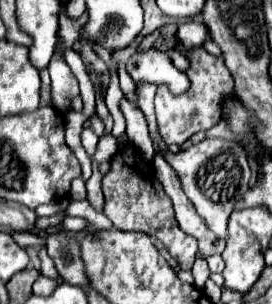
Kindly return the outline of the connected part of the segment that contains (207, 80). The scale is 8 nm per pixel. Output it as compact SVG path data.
M177 44L177 48L191 60L189 70L185 72L191 80L191 88L183 96L171 96L167 92L167 88L161 86L155 94L156 121L161 138L165 140L167 146L183 144L187 138L191 138L199 130L209 130L211 126L215 126L221 120L221 100L233 94L233 78L231 78L231 72L227 70L223 58L211 56L203 48L197 48L193 52L185 52L181 48L181 44Z

